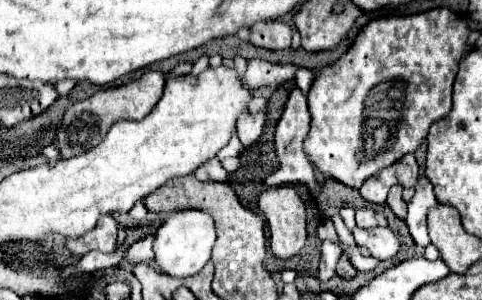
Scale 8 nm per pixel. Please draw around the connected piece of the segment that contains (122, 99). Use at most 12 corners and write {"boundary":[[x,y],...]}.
{"boundary":[[160,71],[66,109],[60,159],[96,147],[120,119],[144,119],[162,97]]}

